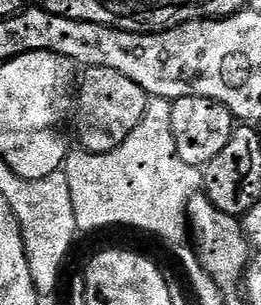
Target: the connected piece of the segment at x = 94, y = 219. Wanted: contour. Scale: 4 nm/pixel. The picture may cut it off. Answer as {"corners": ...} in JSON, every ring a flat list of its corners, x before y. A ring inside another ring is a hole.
{"corners":[[147,113,146,118,134,129,132,136,107,154,83,153,74,162,68,181,74,197,74,210,90,230,102,230,105,226,131,226,134,230,147,230,167,238,170,244,185,243,188,238,188,211,194,194,199,193,204,178,199,167,184,164,178,150,176,126,166,114]]}

